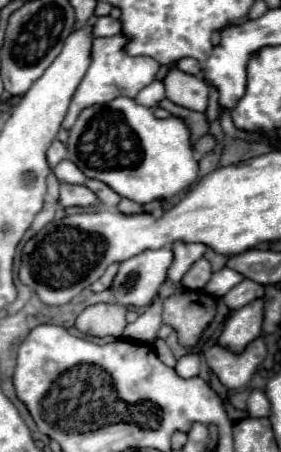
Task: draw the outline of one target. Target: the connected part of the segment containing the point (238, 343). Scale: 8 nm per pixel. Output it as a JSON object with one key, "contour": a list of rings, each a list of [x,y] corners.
{"contour":[[[258,298],[230,316],[218,338],[218,344],[234,352],[242,352],[248,342],[262,336],[262,320],[264,320],[264,298]]]}

